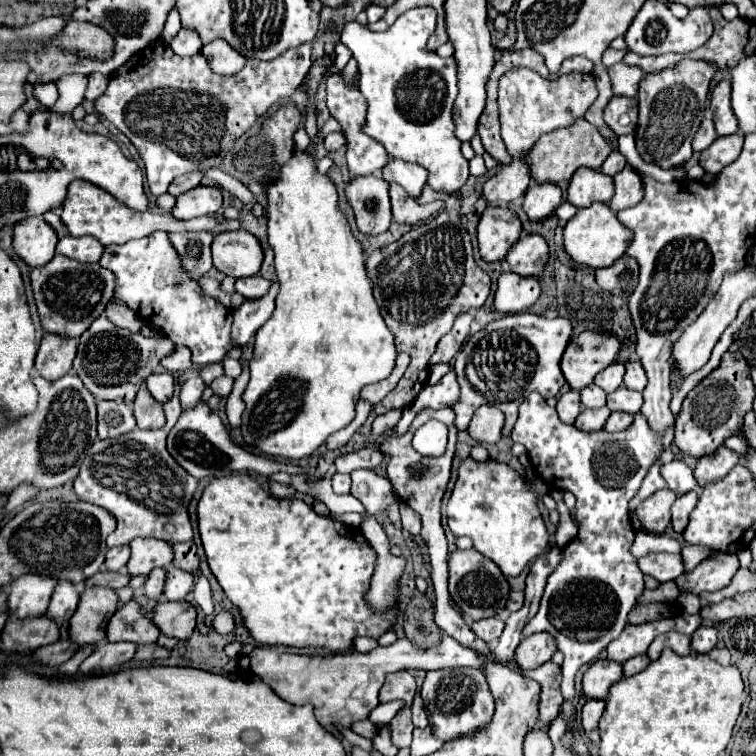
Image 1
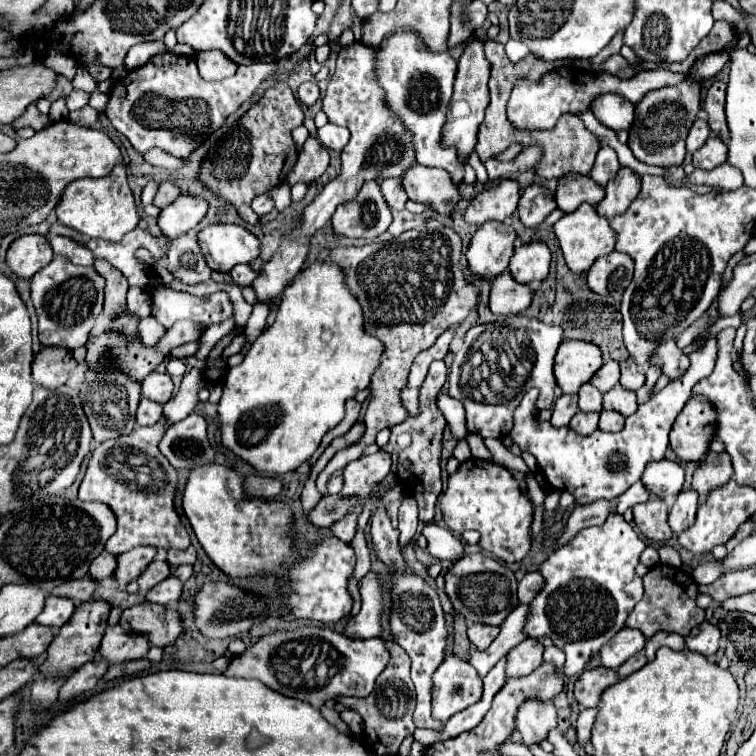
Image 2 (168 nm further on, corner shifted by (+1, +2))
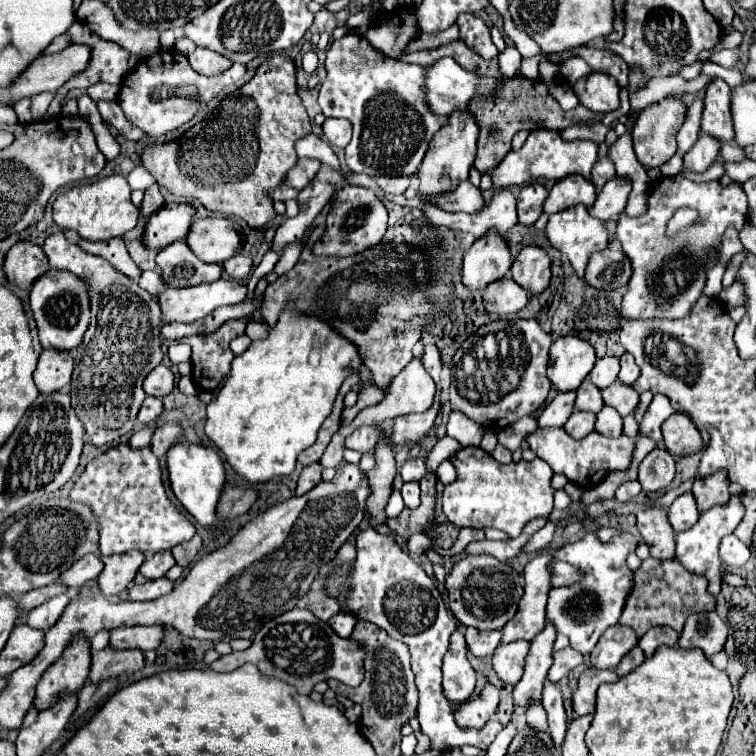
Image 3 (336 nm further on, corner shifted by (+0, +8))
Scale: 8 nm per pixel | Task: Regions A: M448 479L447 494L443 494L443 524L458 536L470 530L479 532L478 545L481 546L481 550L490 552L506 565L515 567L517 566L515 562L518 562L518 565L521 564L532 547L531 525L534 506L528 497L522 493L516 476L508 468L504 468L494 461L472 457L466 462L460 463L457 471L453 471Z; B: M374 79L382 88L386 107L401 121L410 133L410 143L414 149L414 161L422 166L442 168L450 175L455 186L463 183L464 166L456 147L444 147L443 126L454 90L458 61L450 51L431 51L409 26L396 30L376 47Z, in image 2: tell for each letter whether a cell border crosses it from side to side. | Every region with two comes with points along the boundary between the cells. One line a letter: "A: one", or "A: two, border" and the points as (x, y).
A: one
B: one

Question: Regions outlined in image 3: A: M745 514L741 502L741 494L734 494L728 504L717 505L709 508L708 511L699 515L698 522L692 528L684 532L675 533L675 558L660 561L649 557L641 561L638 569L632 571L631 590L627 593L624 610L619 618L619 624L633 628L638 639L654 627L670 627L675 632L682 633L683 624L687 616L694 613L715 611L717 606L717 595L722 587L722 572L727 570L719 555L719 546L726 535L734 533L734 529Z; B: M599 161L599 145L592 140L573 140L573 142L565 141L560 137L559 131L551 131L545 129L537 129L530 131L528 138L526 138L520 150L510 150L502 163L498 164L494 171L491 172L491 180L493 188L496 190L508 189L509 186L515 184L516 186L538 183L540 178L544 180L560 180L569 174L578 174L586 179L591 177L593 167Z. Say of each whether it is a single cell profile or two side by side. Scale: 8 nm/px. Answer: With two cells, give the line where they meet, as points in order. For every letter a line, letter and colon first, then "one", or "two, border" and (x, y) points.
A: two, border (674, 559), (689, 571), (703, 575), (707, 579), (708, 590), (716, 595)
B: one

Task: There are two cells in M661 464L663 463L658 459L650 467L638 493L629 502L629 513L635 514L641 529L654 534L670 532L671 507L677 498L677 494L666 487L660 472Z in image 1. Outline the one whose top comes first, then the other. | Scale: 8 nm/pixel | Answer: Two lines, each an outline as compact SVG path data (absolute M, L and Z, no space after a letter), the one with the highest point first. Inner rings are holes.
M660 459L650 467L648 470L648 474L642 481L642 485L638 489L638 493L634 496L633 501L629 502L629 513L633 513L635 508L639 506L640 503L644 502L646 498L652 496L654 492L659 492L659 490L663 490L666 487L666 481L662 478L660 472L660 466L663 464Z
M667 487L654 492L652 496L640 503L633 514L638 518L641 529L654 534L670 532L671 507L676 498L677 494Z

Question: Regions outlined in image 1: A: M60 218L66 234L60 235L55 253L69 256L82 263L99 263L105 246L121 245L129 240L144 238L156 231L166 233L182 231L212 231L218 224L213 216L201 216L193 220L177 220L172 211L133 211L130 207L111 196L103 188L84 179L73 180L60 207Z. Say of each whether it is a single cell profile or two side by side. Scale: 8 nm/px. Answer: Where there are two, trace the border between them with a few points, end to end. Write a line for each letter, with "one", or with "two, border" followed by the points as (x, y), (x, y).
A: two, border (66, 234), (74, 236), (88, 234), (104, 246)

